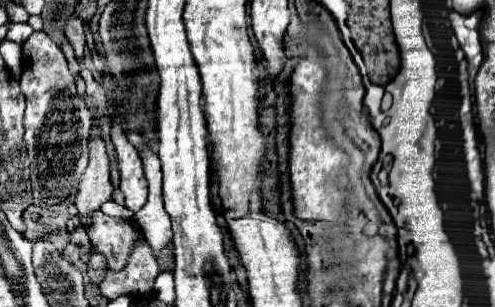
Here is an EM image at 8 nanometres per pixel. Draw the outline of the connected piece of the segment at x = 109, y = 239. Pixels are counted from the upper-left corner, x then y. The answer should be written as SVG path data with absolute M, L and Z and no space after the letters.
M101 209L89 213L89 241L97 253L107 259L111 271L121 271L129 259L129 251L143 237L133 219L107 217Z

